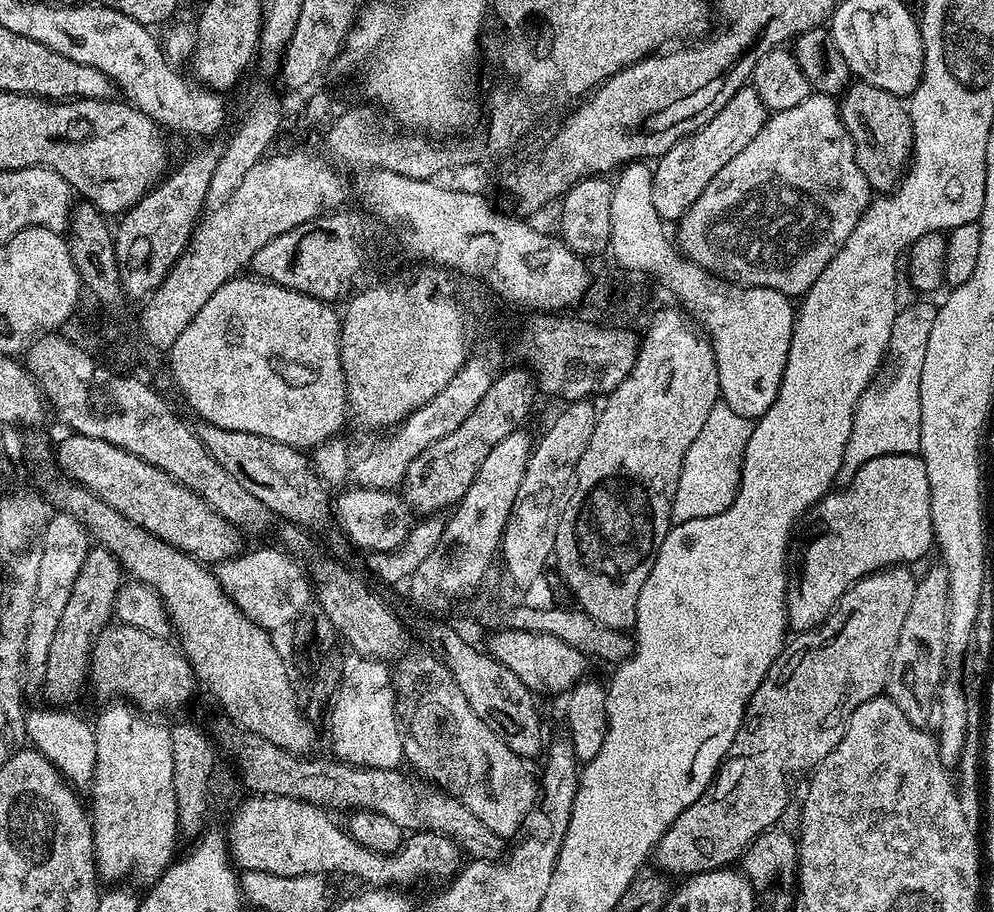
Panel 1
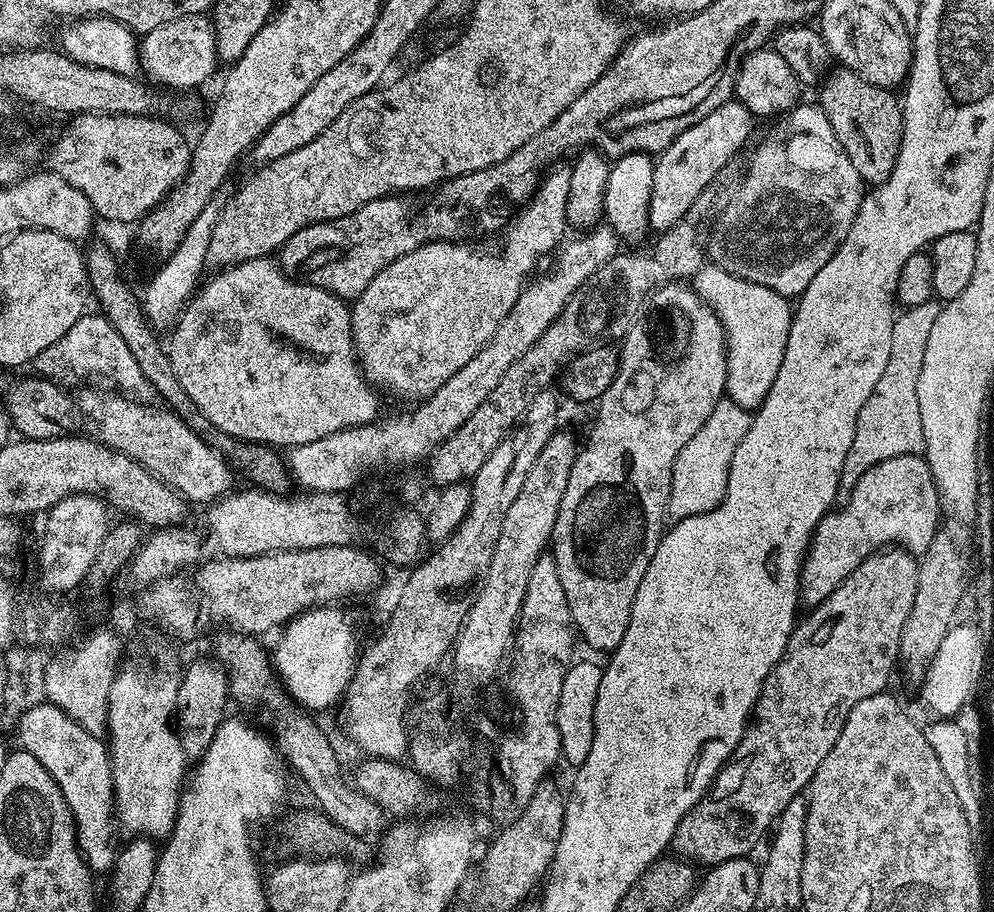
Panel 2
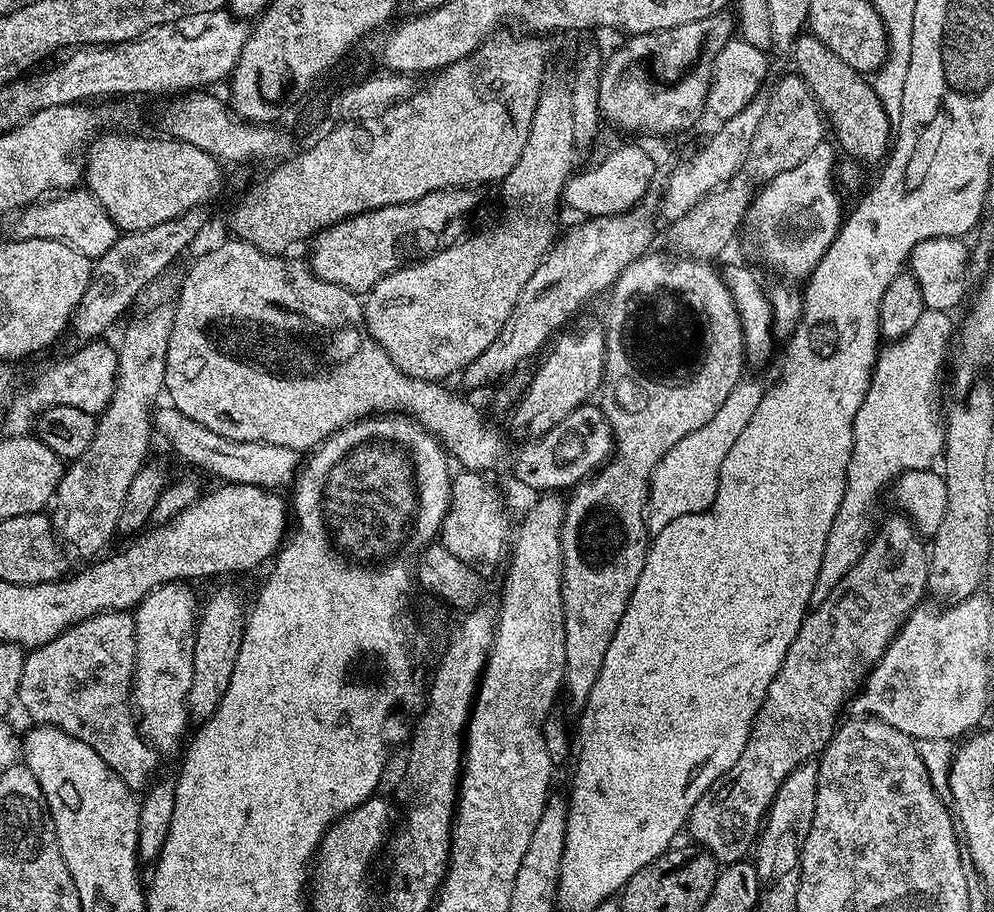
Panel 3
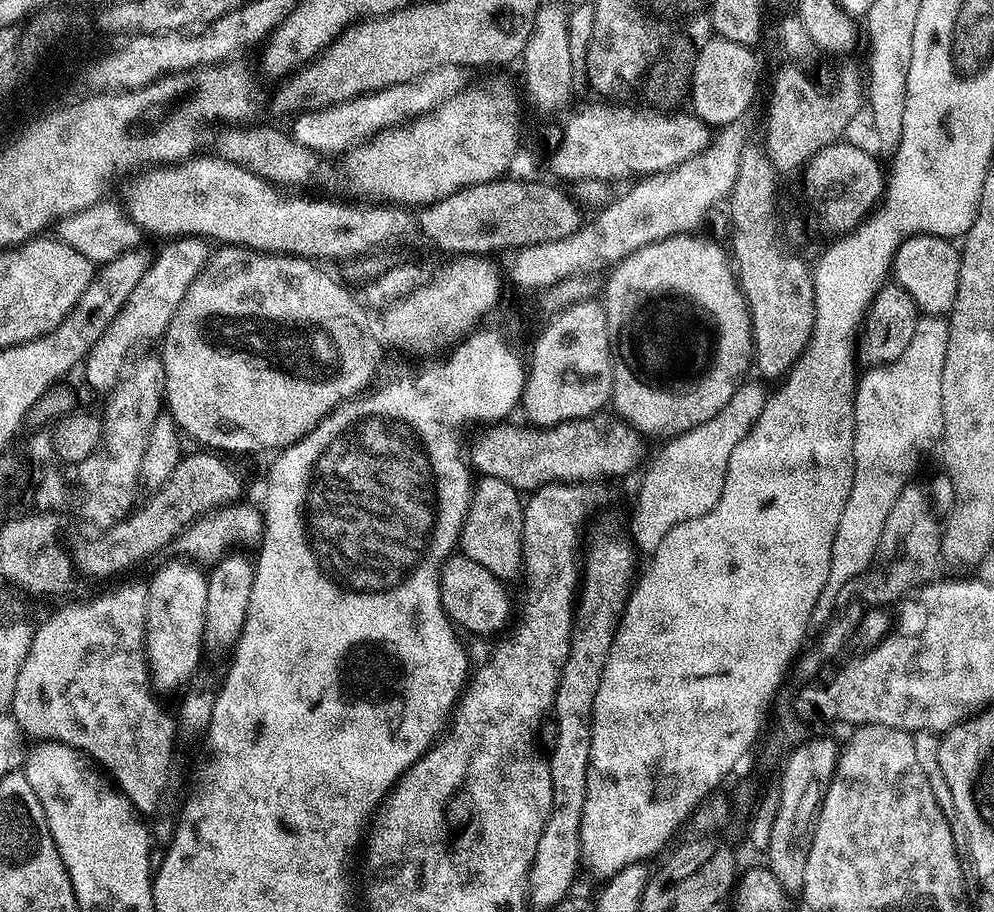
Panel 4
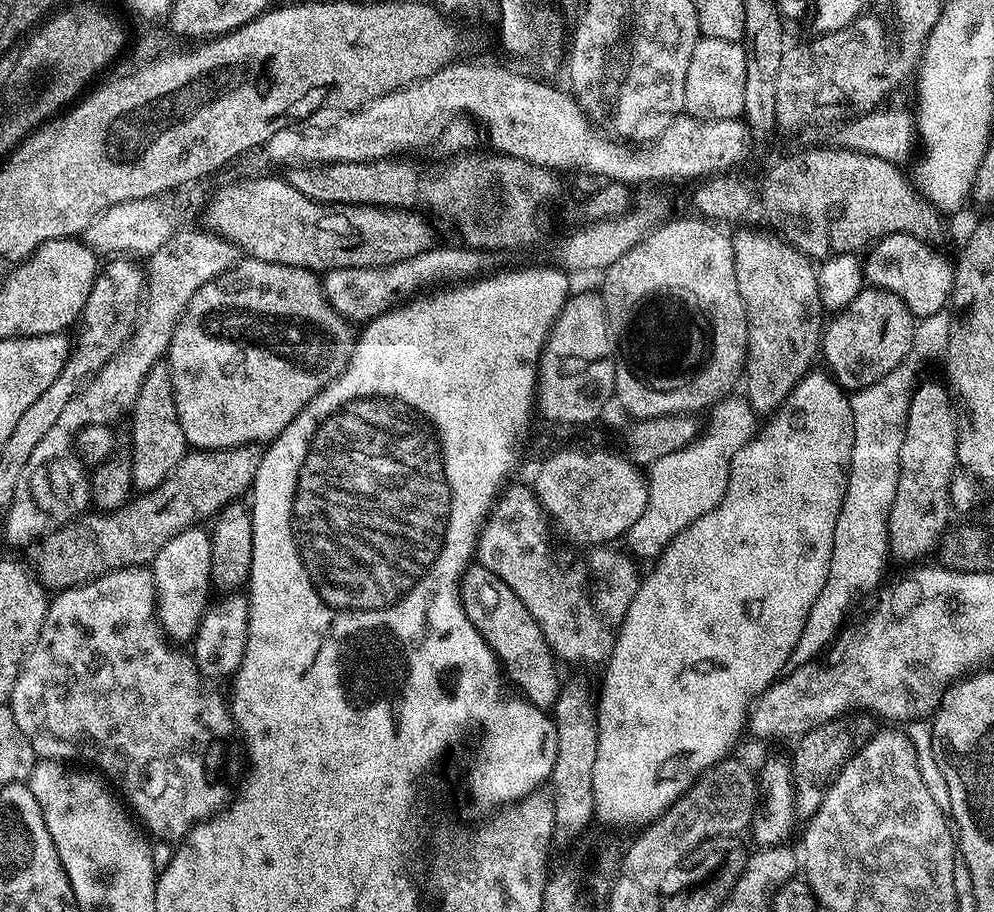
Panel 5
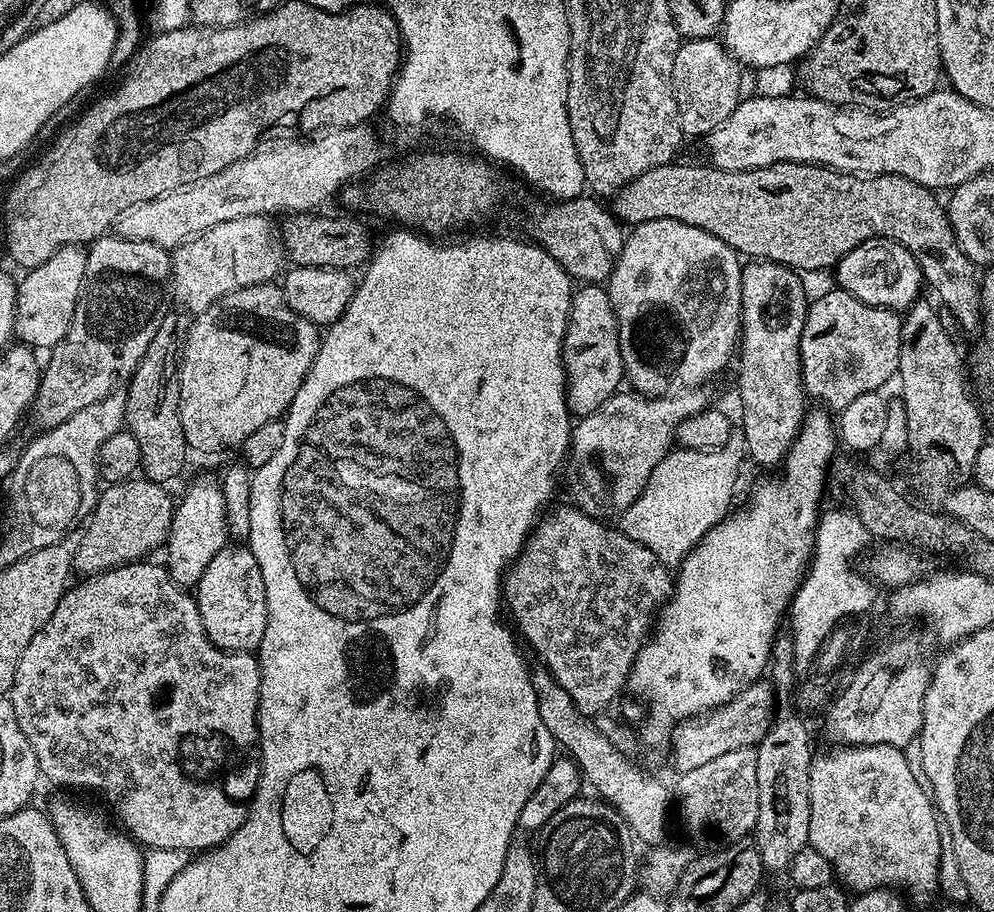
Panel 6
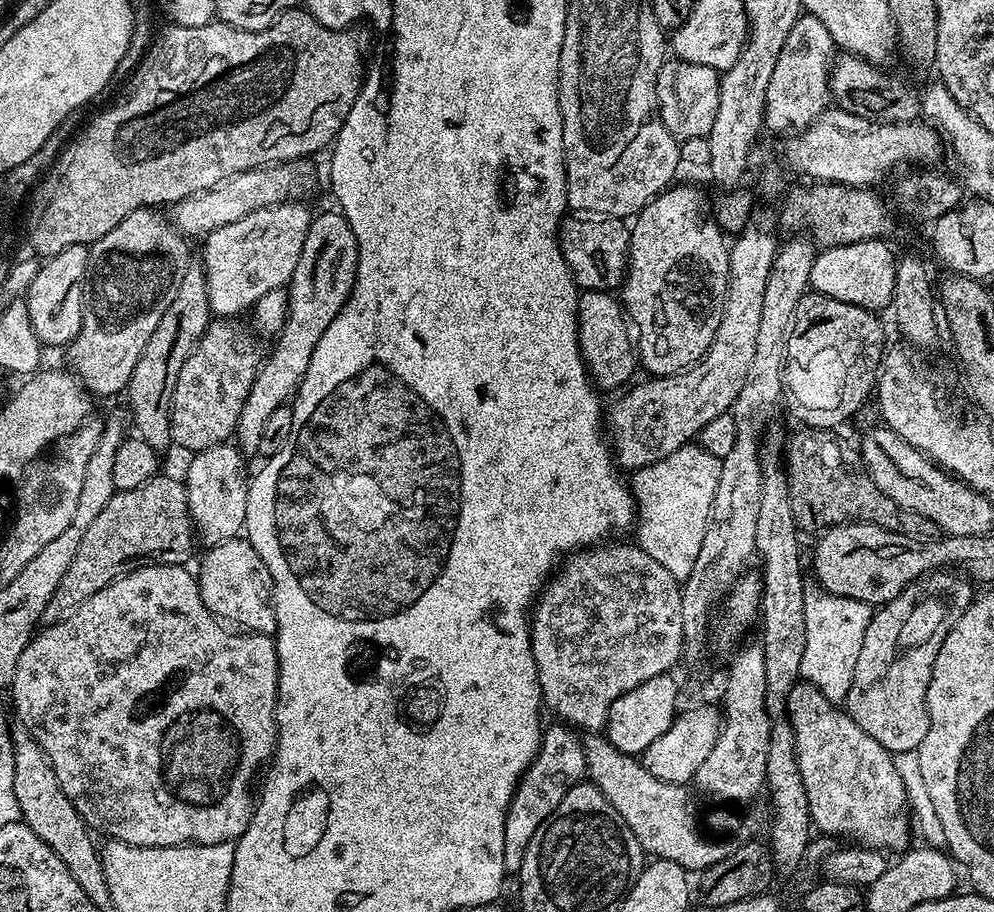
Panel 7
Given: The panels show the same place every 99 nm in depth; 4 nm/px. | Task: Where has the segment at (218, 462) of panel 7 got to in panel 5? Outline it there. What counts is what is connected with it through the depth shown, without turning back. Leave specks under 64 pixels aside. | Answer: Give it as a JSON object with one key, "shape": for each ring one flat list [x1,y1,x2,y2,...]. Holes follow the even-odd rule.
{"shape":[[204,526,187,528,182,534,174,534,150,565,156,587,156,614,165,632,173,641,191,641,196,635,204,609,210,603,208,588,212,582,212,538]]}

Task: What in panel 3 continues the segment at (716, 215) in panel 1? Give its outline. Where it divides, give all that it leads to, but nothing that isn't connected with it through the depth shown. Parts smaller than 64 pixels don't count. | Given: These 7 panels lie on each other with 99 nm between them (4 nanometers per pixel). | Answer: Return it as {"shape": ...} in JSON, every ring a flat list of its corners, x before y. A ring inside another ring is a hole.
{"shape":[[828,142,819,144,808,157,798,162,798,166,794,166,794,170,786,170,769,180,752,197,752,205,744,218,746,232,748,228,749,234,756,236,757,250,788,282,800,282,811,276,826,250,830,250,830,242,834,242,842,223,841,193,834,175,838,159,831,147,833,145]]}

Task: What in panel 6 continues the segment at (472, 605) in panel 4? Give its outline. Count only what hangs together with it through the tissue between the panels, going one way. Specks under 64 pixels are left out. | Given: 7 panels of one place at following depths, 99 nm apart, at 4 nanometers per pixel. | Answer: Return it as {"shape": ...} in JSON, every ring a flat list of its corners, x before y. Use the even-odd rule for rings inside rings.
{"shape":[[540,666,532,672,532,685,536,691,538,698,538,714,542,714,542,723,546,725,546,730,550,730,550,734,556,739,557,745,571,759,576,761,576,765,580,767,581,777,585,781,592,783,592,788,599,799,609,803,615,808,616,813,621,816,628,824,628,828,637,841,645,840,648,846,656,846,661,843,660,840,664,836,664,831,668,828,668,792,670,796,670,788,663,784,656,776,651,776,648,772,643,772,630,757,624,752,616,749,616,744,599,728,593,717,582,714,582,710,578,710,578,706,574,706,574,698,570,698,570,694,566,694,566,690,562,690,562,686,558,686,558,682,548,673,547,668]]}

